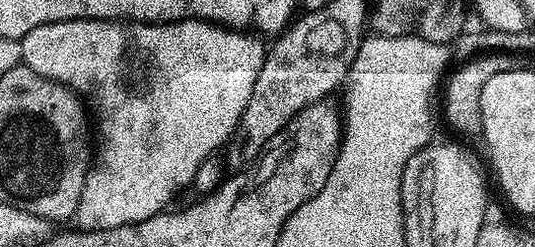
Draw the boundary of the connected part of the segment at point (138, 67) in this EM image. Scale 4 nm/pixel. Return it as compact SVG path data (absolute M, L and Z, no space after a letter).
M70 19L60 23L37 25L37 29L29 29L21 40L23 45L22 66L33 69L46 79L64 83L76 95L89 104L93 116L93 127L99 130L97 146L93 151L93 162L87 169L85 189L81 189L81 201L77 205L74 218L79 219L78 226L84 231L97 229L113 229L130 223L140 223L149 217L160 214L172 206L171 198L178 191L190 188L195 181L197 168L205 157L216 154L226 148L231 135L237 129L241 117L245 113L245 105L249 105L249 93L253 93L253 85L257 85L257 73L261 73L263 59L267 56L267 47L255 33L243 29L232 29L217 23L206 23L204 19L179 19L176 23L137 23L134 21L112 21L110 19Z

